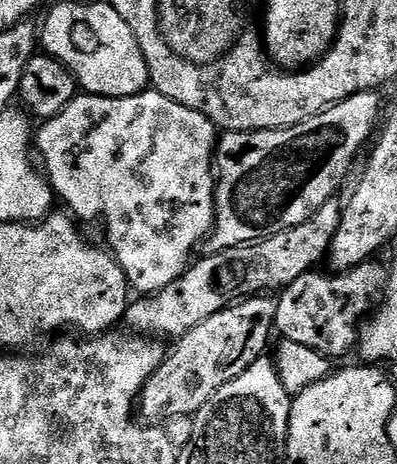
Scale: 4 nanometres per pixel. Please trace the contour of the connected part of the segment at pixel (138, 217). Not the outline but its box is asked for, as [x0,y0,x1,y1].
[36,89,216,296]

